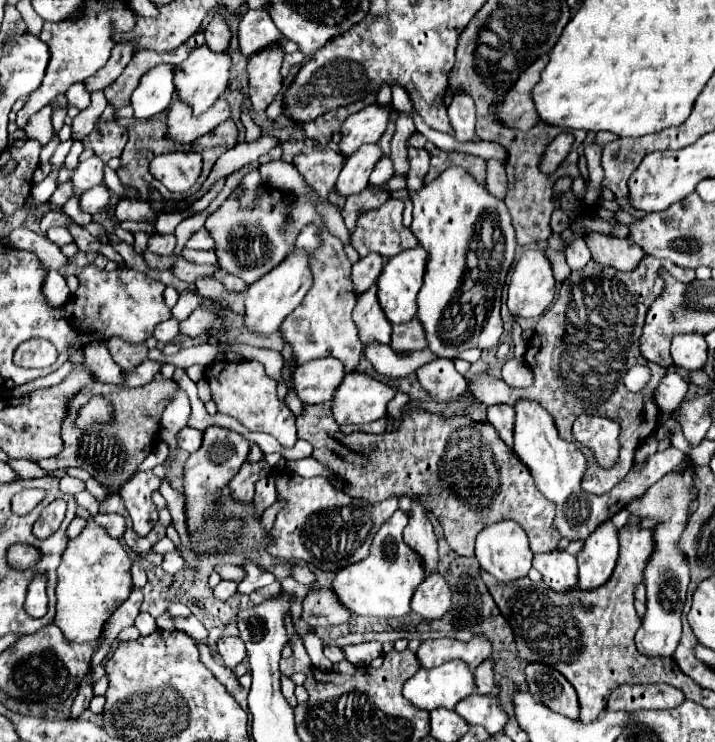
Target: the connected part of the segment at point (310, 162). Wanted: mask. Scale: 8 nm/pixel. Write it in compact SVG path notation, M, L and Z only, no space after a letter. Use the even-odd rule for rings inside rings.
M310 149L302 151L294 157L294 165L304 175L308 185L320 195L328 197L328 191L336 185L338 173L342 171L344 159L336 151L320 151Z

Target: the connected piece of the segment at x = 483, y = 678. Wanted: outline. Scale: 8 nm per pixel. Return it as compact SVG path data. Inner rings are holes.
M486 659L486 661L474 671L474 677L476 677L476 691L480 691L482 695L492 693L492 689L496 687L496 681L494 681L494 663L492 663L492 659Z

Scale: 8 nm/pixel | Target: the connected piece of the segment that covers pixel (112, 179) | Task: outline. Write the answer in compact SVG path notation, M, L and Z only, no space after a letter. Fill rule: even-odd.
M105 165L104 168L104 183L120 198L123 197L131 200L139 199L138 191L134 188L123 185L121 181L118 179L115 170L113 170L107 165Z

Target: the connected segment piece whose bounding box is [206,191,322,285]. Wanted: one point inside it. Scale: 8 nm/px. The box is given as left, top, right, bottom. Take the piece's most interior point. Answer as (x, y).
(249, 242)

